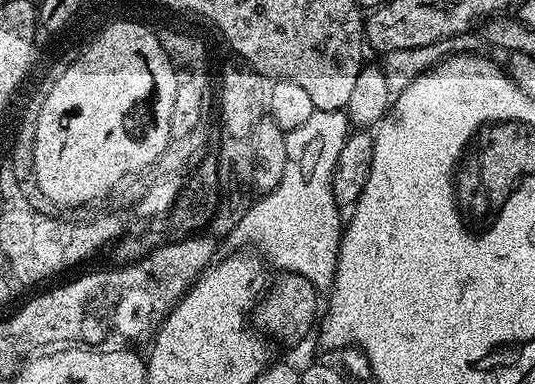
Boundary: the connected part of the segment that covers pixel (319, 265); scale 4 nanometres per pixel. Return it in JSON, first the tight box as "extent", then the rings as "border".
{"extent":[223,110,350,290],"border":[[[315,110],[311,118],[303,122],[303,126],[292,128],[290,132],[287,132],[285,134],[287,166],[283,169],[283,178],[279,181],[279,186],[275,186],[275,190],[264,193],[260,198],[254,199],[247,214],[239,218],[239,226],[235,226],[235,230],[231,230],[231,234],[224,237],[223,244],[226,244],[229,250],[256,250],[270,265],[273,263],[277,270],[299,274],[307,278],[307,282],[313,284],[318,290],[332,288],[343,231],[343,212],[337,207],[333,193],[333,171],[335,162],[339,162],[339,150],[343,150],[343,142],[350,131],[349,117],[344,111],[319,112]]]}

